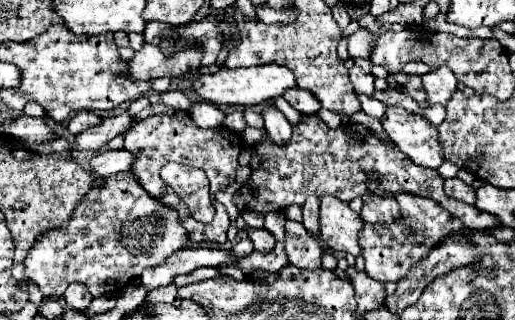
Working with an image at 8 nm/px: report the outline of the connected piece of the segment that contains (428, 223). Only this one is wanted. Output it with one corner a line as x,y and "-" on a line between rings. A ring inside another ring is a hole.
398,193
396,199
400,203
402,221
396,221
390,227
366,225
360,231
360,245
364,249
362,255
366,259
366,273
381,283
396,282
404,278
412,266
412,261
422,259
422,253
426,253
426,249
434,247
442,237
454,231
466,231
466,227
460,221
456,221
456,217
452,217
434,199
412,195
412,193
-
402,229
406,229
408,235
404,235

